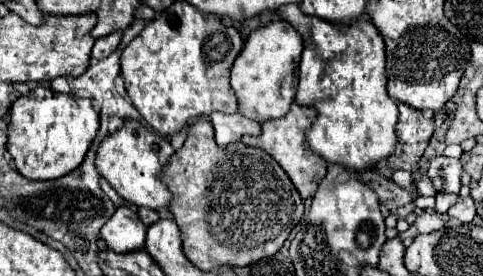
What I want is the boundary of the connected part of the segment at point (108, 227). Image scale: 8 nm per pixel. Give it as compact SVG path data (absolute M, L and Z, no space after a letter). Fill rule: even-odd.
M129 205L117 207L113 217L101 227L101 237L107 241L107 247L117 251L117 253L131 253L131 251L143 249L145 247L145 235L147 235L147 227L141 223L137 211Z

